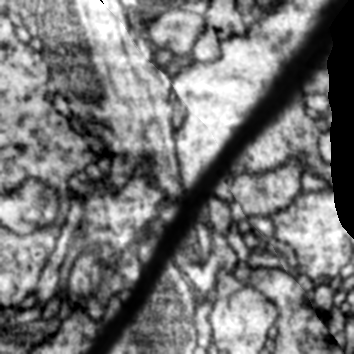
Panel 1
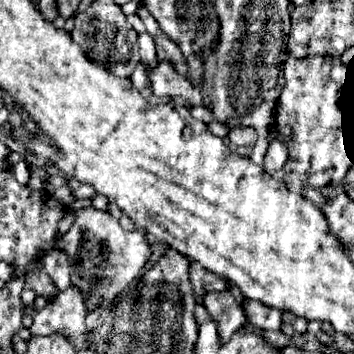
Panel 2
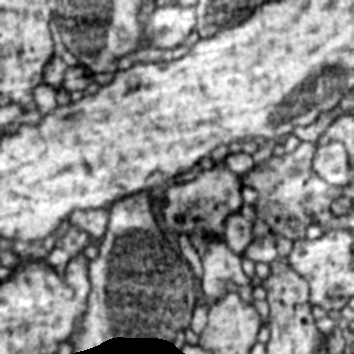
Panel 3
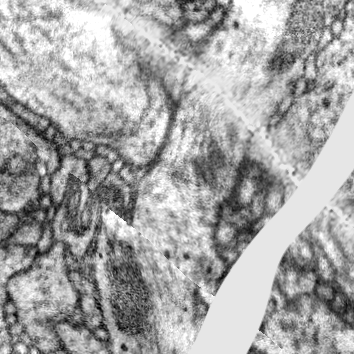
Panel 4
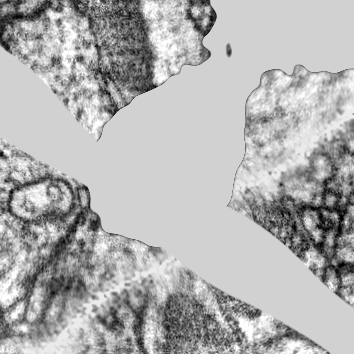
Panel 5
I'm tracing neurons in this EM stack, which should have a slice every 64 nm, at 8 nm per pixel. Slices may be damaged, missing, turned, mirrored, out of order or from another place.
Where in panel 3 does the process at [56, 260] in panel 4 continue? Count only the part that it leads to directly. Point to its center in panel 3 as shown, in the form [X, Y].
[234, 326]

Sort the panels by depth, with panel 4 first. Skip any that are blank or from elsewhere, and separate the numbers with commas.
4, 1, 5, 3, 2

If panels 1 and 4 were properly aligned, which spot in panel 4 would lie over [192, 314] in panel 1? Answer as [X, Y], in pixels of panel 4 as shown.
[96, 292]

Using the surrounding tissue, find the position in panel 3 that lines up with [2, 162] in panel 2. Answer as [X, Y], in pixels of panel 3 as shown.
[313, 141]

